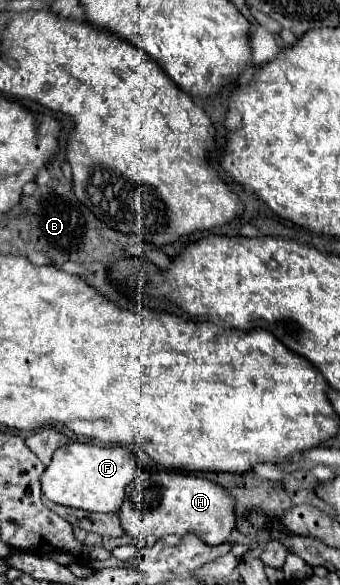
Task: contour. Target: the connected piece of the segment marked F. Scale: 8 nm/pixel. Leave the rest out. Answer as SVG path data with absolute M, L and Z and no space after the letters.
M71 442L53 454L53 460L45 468L39 484L41 494L55 504L87 512L119 512L125 498L125 486L135 480L135 472L135 456L125 446L95 446Z

